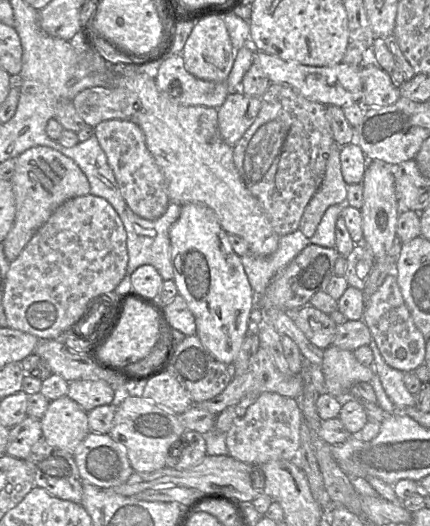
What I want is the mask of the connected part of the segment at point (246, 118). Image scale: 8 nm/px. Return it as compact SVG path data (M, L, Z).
M240 90L229 93L224 103L217 108L222 140L234 147L255 121L260 107L261 97L248 96Z

